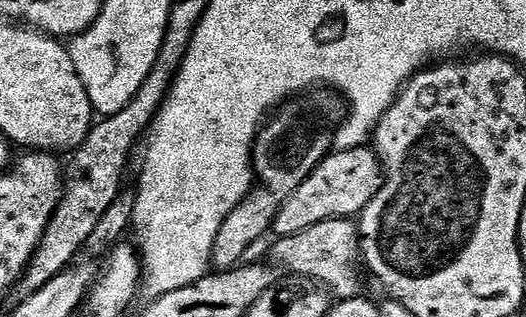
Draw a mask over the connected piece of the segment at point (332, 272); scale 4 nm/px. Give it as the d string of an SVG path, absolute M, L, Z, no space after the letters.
M331 219L315 223L315 227L299 231L299 235L277 237L274 242L273 257L283 268L290 269L290 274L320 281L334 298L342 301L358 296L357 269L353 264L359 261L361 239L358 226L352 220Z

